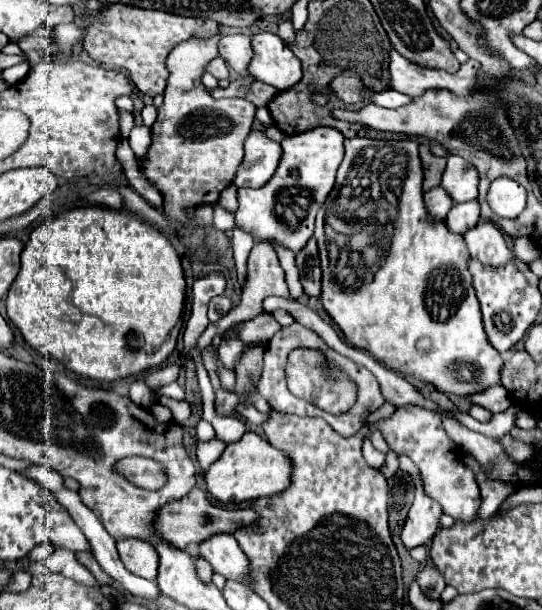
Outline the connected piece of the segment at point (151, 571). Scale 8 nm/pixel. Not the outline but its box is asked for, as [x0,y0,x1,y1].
[116,538,158,580]

